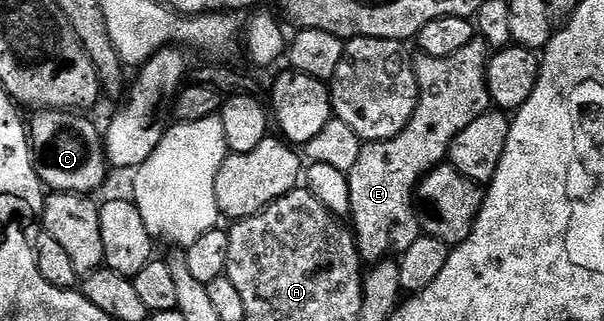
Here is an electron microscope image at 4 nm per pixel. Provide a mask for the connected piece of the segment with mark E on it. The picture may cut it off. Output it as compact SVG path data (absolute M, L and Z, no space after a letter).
M474 39L471 43L467 43L467 47L463 47L463 51L455 51L455 55L447 55L446 57L418 56L418 61L415 61L415 72L417 75L419 96L412 119L409 120L403 132L392 137L390 141L370 141L362 144L361 150L359 151L359 159L355 159L355 167L351 167L351 171L347 175L349 179L349 213L351 214L351 218L353 217L354 226L352 225L352 228L355 230L355 240L358 246L365 248L366 245L369 249L385 249L388 245L397 244L398 247L401 247L406 244L407 238L410 236L408 233L412 229L415 229L415 194L421 180L432 169L436 169L438 165L442 164L448 158L449 144L453 142L455 135L459 135L459 131L463 131L463 127L468 127L470 123L475 123L475 119L479 119L479 115L483 115L490 108L489 87L485 83L485 70L488 66L490 56L491 50L489 46L480 39Z

